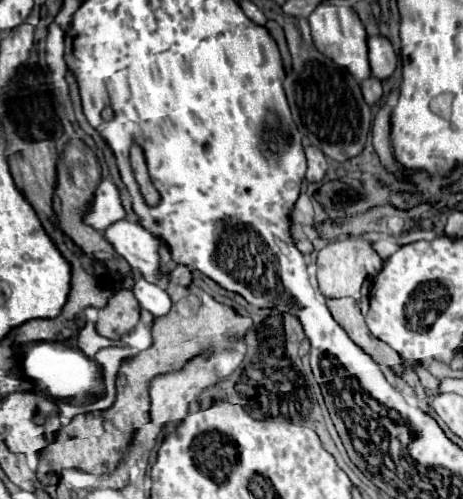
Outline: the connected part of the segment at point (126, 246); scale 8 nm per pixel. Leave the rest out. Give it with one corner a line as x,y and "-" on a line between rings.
119,219
103,231
103,237
113,245
115,253
121,255
133,271
141,273
147,281
153,281
161,287
167,285
169,277
165,277
159,269
159,239
145,231
141,225
131,223
127,219

